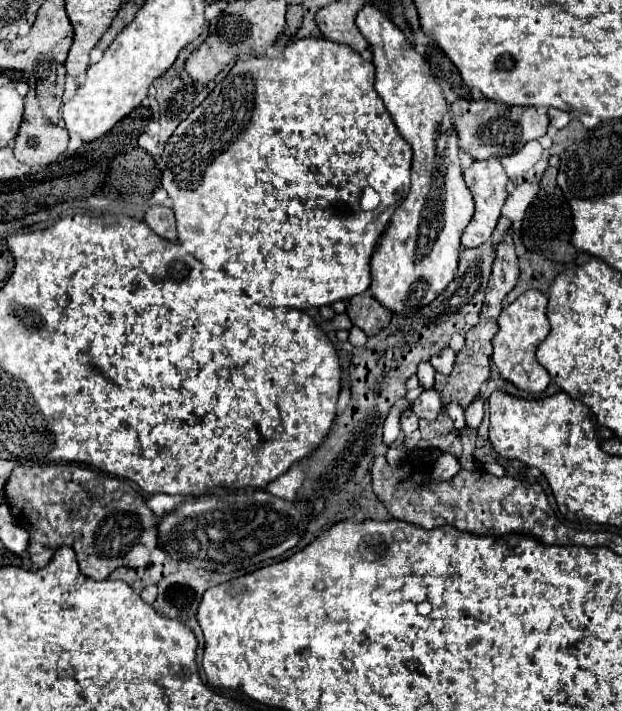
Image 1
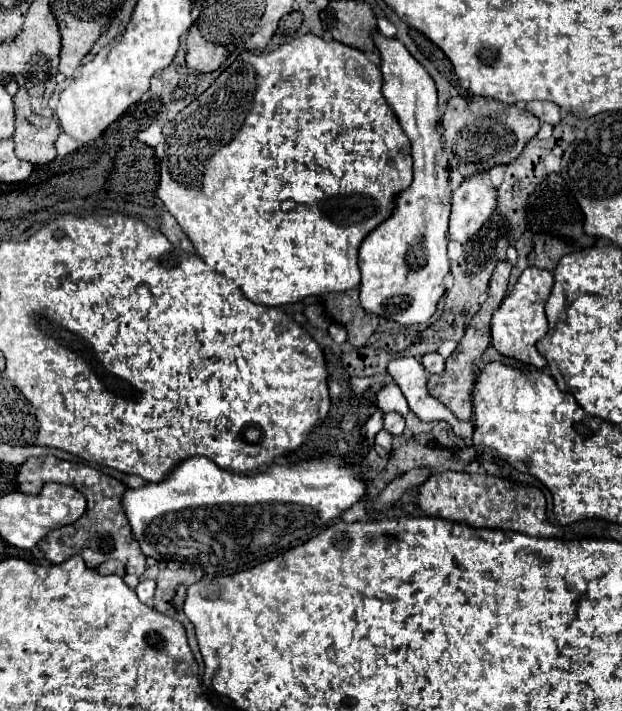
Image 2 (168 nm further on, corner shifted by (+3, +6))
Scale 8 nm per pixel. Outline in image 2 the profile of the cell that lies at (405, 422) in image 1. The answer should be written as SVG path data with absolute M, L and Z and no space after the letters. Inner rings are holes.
M396 411L386 413L386 417L384 417L384 429L386 431L390 431L392 435L402 435L404 427L406 427L406 421L400 413L396 413Z

